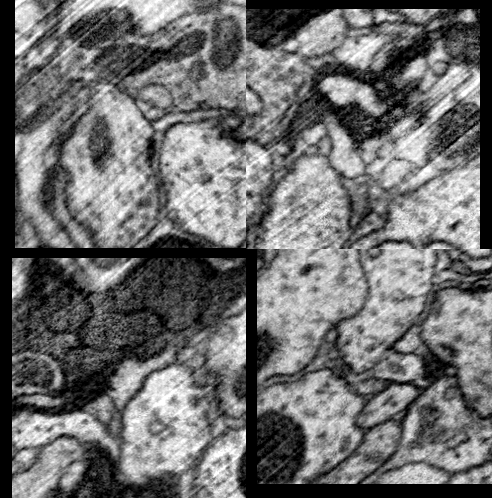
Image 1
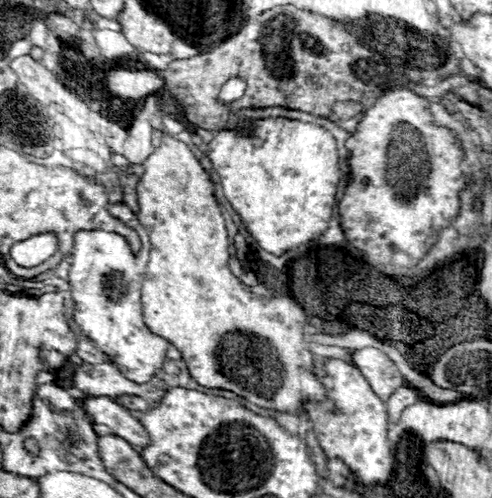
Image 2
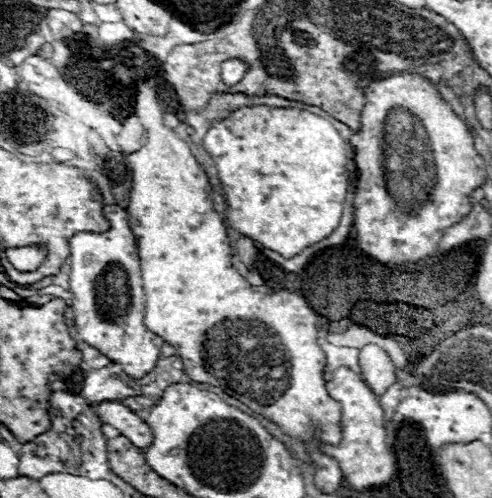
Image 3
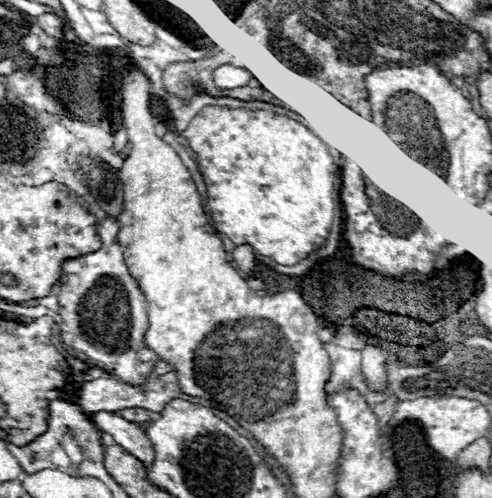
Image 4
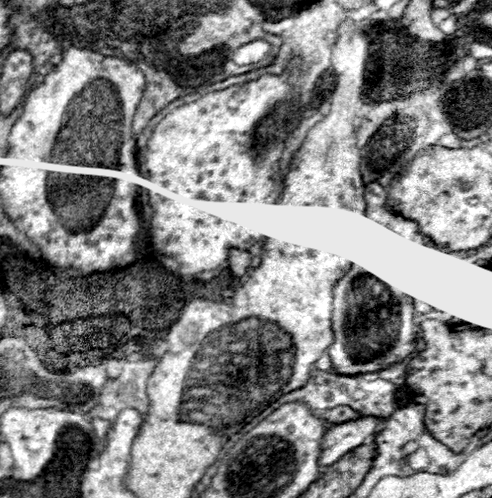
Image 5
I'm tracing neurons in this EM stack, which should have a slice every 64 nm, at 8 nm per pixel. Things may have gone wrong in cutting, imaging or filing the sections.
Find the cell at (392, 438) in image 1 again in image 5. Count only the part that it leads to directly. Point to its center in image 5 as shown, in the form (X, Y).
(339, 480)

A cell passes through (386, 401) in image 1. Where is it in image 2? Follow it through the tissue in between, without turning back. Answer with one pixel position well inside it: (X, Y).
(105, 411)

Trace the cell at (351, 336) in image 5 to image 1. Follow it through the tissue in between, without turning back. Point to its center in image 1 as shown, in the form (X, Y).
(401, 277)

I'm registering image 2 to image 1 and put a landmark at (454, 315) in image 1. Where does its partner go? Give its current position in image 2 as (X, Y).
(43, 320)

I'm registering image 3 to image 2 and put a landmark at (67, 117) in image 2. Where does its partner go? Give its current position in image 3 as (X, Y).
(65, 116)

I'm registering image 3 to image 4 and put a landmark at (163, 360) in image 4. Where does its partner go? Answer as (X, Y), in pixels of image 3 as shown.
(166, 343)

